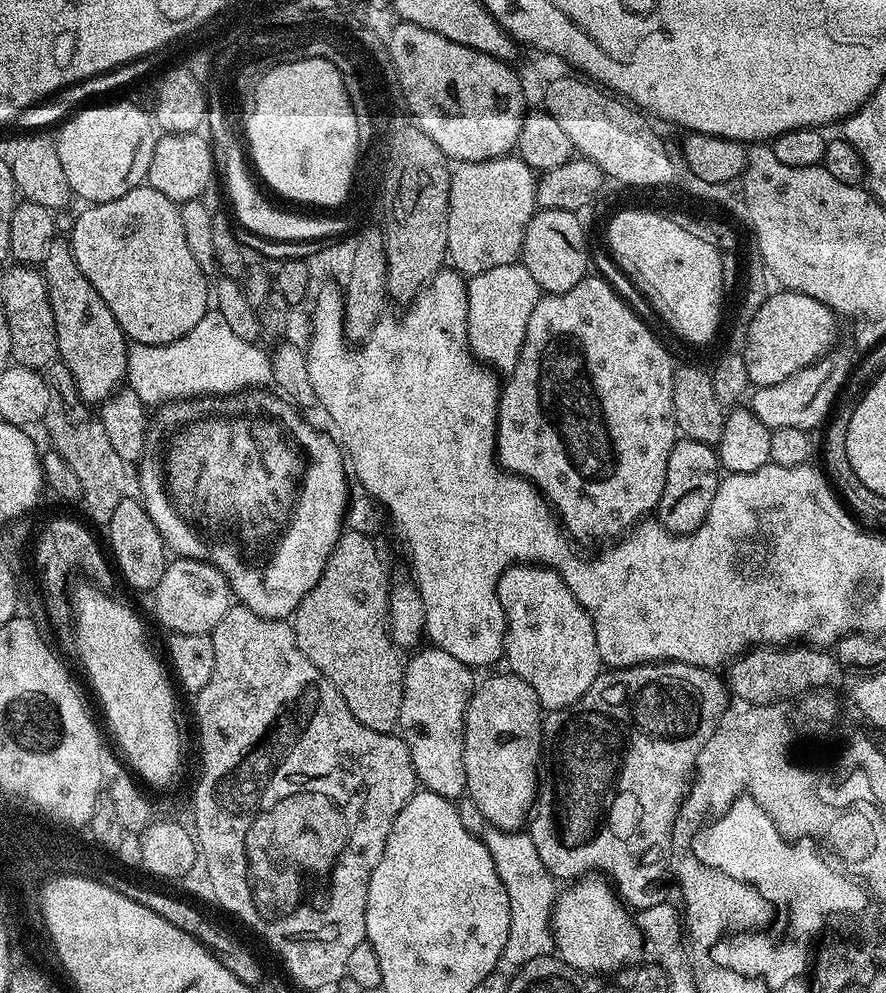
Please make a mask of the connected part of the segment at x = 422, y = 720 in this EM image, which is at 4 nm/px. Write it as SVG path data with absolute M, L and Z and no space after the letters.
M420 646L404 664L404 693L398 725L410 750L416 779L427 791L456 802L467 793L464 715L474 687L473 669L435 646Z

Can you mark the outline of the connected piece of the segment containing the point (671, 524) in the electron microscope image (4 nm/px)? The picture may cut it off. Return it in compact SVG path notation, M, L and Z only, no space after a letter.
M677 439L674 450L670 450L670 462L666 464L666 486L662 486L660 505L655 510L661 526L675 536L685 536L698 530L710 510L710 502L714 502L721 479L720 457L713 445Z

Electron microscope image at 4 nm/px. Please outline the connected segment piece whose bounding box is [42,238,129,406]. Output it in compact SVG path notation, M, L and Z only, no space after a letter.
M57 238L52 241L42 265L44 286L48 291L50 306L53 307L57 330L57 357L59 363L70 370L84 403L100 406L121 391L125 383L129 341L114 314L110 314L110 306L102 302L102 294L98 294L98 290L86 282L86 274L78 270L71 247L65 241L63 244L62 240Z

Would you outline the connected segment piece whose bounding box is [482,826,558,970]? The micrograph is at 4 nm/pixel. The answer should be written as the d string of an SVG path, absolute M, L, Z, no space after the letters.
M491 826L485 829L482 839L490 850L495 869L498 870L498 876L506 886L507 897L510 898L511 932L506 938L501 967L518 970L534 958L553 955L555 944L550 923L558 886L555 877L543 865L533 840L525 831L505 831Z

